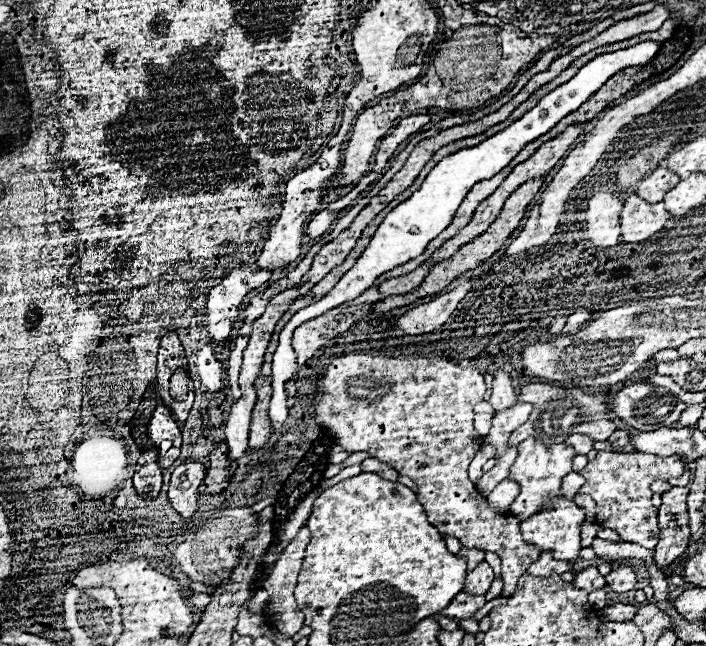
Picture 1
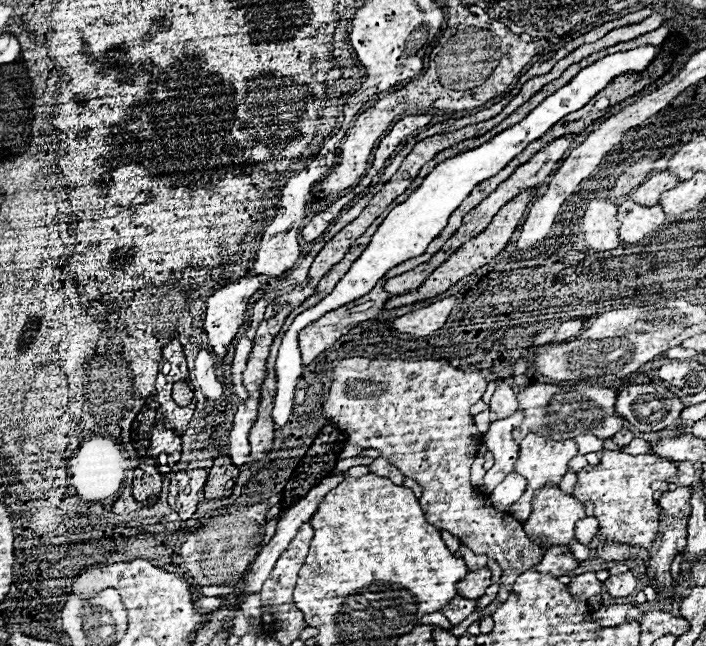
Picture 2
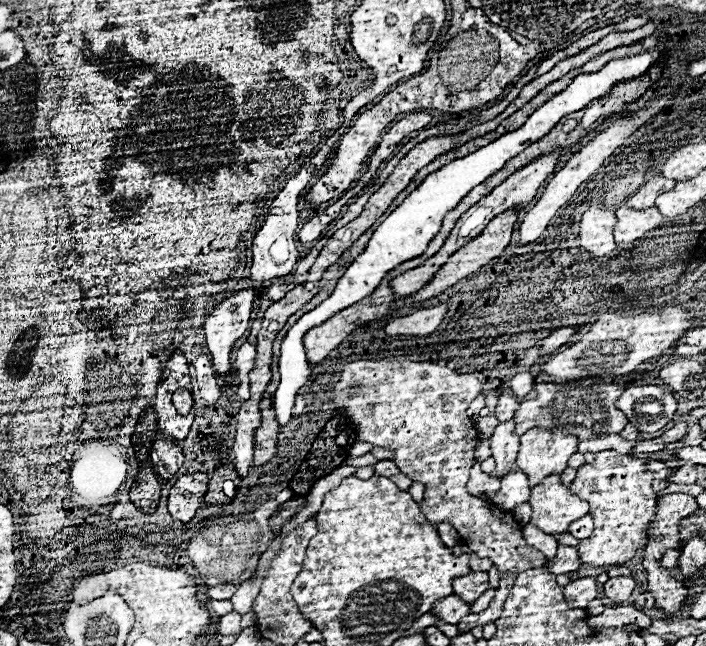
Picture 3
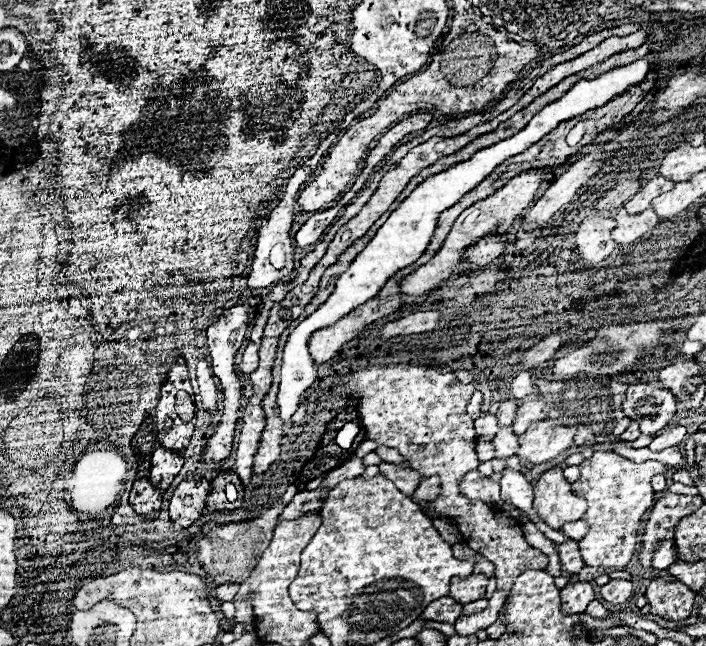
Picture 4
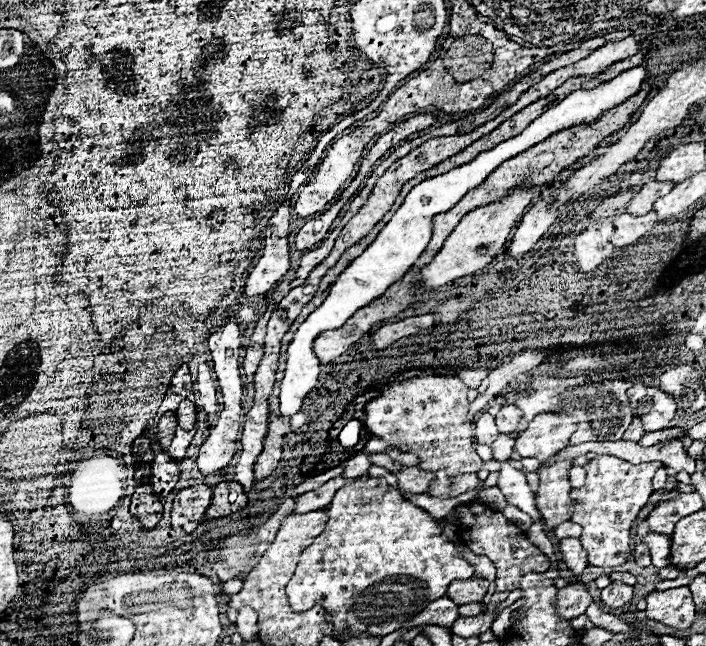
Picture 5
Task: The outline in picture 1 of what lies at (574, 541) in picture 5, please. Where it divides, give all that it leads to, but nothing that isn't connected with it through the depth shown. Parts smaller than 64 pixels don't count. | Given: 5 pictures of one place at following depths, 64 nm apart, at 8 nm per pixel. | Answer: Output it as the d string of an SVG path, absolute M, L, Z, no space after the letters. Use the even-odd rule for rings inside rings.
M542 552L540 558L534 560L534 564L530 564L526 574L530 574L530 576L554 576L554 574L564 574L570 570L572 570L572 562L562 564L560 560L554 560L550 556L550 552Z

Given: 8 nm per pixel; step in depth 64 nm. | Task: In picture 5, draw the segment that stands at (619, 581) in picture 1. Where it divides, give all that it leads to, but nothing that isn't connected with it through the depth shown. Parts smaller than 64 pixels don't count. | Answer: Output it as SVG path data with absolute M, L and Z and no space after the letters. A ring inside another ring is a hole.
M612 582L610 586L602 588L602 604L610 606L610 608L620 608L624 604L628 604L632 600L632 594L634 594L634 588L624 584L624 582Z

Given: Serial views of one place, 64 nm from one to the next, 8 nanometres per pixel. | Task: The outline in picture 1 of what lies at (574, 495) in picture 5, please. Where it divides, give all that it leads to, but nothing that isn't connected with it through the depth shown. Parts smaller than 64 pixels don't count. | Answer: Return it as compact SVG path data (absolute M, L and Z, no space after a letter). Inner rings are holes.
M600 450L596 454L596 458L592 462L586 464L586 468L580 470L580 474L586 478L586 484L580 488L580 492L590 494L596 500L596 522L602 528L612 528L618 532L618 536L624 542L632 542L632 544L640 544L644 548L654 548L658 544L658 518L656 518L656 510L652 506L651 484L654 480L670 480L670 478L678 478L684 474L686 468L686 460L682 460L680 456L650 456L644 452L606 452Z

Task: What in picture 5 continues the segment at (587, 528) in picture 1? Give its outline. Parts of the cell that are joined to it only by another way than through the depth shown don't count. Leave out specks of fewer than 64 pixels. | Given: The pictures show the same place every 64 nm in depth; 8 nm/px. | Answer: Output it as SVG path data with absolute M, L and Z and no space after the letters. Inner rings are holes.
M566 522L566 524L560 524L554 530L554 534L556 534L558 540L562 540L562 538L580 538L582 536L582 528L576 522Z

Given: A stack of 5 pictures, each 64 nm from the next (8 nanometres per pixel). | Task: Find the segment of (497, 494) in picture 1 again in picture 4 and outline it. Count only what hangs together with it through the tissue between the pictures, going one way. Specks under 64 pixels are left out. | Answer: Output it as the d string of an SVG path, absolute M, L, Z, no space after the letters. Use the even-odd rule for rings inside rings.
M504 470L502 472L502 480L500 480L500 486L502 486L502 504L508 504L508 506L514 506L518 510L524 510L530 514L530 520L542 530L542 532L548 532L550 528L546 528L546 524L542 524L538 520L538 516L534 516L534 510L532 510L532 484L526 480L526 476L522 472L516 472L516 470Z

